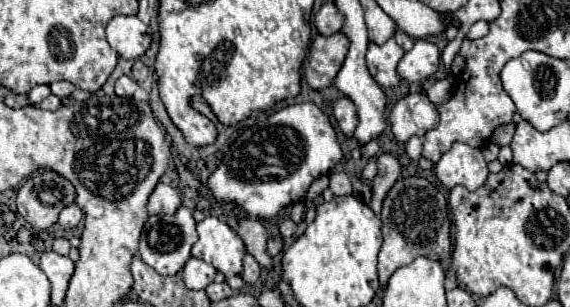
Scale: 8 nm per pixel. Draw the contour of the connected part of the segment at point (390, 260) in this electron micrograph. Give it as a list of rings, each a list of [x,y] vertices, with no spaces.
[[[405,177],[399,179],[383,201],[381,211],[381,231],[383,231],[383,247],[379,251],[379,283],[387,285],[389,277],[395,269],[411,263],[417,257],[439,259],[441,263],[451,257],[451,237],[449,237],[449,213],[445,195],[423,177]]]

